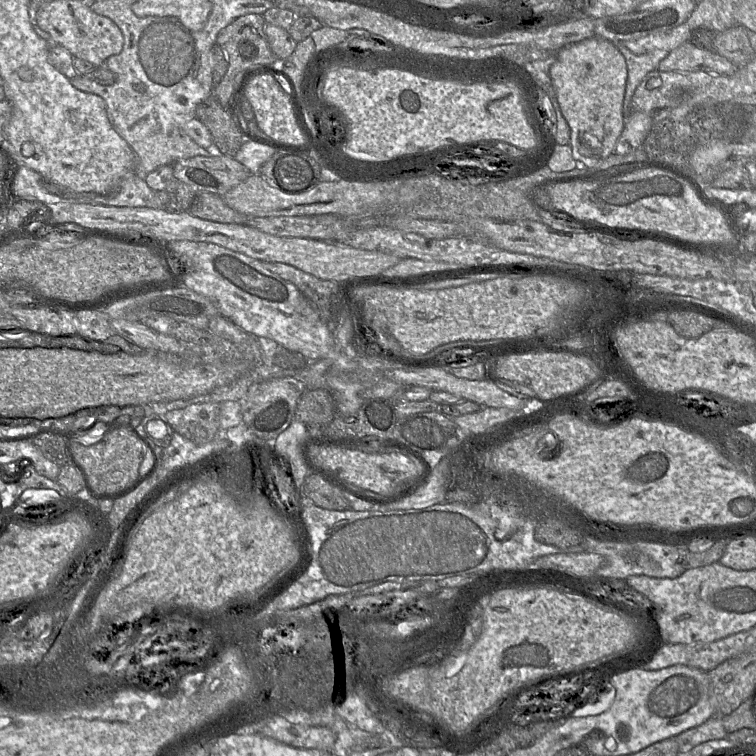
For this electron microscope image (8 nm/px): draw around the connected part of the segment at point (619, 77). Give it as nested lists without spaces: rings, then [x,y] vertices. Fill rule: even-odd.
[[[594,36],[560,49],[550,68],[550,79],[570,128],[573,158],[585,168],[593,168],[614,153],[624,129],[623,100],[628,79],[625,58],[613,42]]]

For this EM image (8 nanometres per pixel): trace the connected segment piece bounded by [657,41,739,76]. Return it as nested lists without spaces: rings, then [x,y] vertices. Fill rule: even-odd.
[[[688,41],[669,52],[658,65],[663,72],[705,72],[710,75],[733,75],[739,67],[714,50],[706,50]]]

